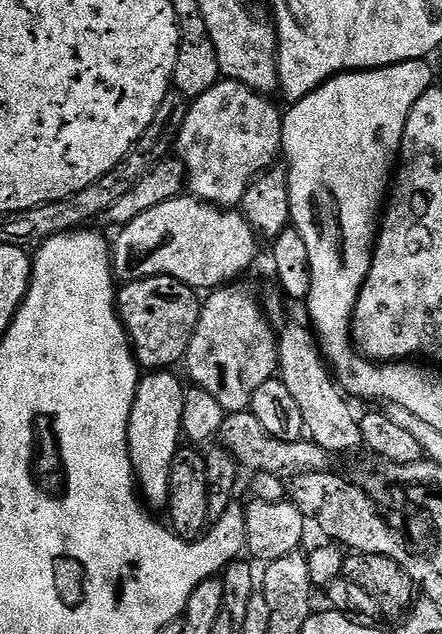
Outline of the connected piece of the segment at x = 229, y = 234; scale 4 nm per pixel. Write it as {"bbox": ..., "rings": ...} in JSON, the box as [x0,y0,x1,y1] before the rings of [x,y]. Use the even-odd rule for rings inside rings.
{"bbox":[112,195,260,291],"rings":[[[181,195],[144,211],[117,230],[112,264],[119,282],[145,277],[174,277],[195,291],[213,291],[234,283],[258,257],[260,238],[248,219],[230,207],[210,205],[193,195]]]}

